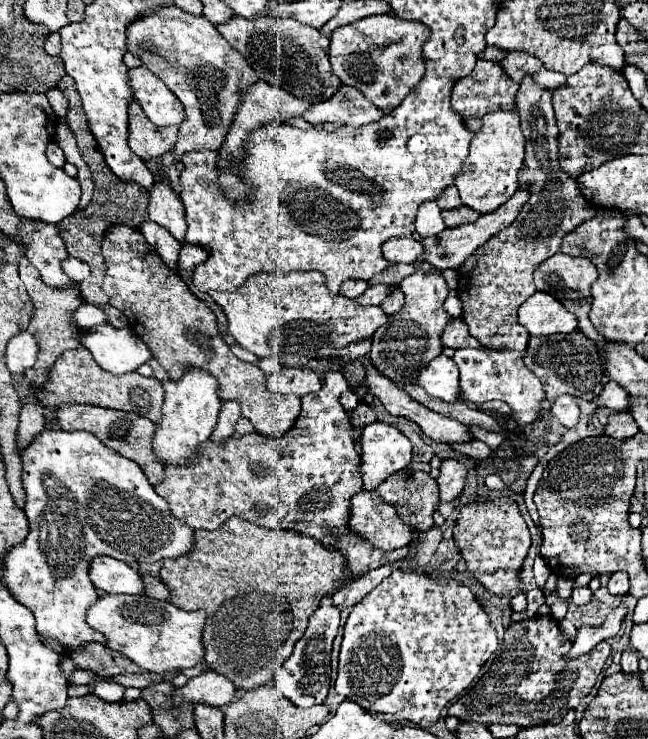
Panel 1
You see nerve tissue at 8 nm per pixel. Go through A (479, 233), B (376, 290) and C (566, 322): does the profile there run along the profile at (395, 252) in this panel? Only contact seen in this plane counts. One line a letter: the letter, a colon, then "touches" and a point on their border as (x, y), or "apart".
A: touches (423, 250)
B: apart
C: apart

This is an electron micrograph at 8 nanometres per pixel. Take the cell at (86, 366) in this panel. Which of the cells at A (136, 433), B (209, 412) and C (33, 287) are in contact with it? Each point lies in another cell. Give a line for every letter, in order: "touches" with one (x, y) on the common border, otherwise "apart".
A: touches (110, 408)
B: touches (161, 402)
C: touches (53, 366)

